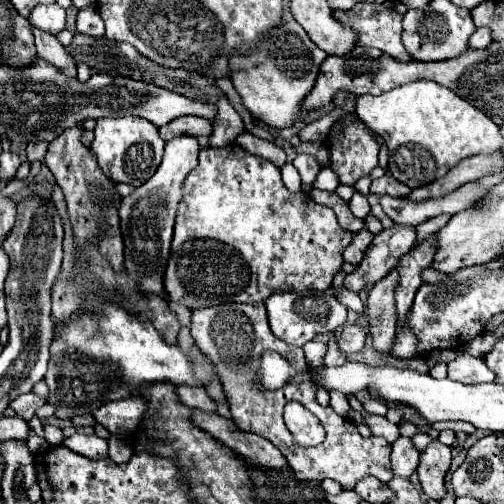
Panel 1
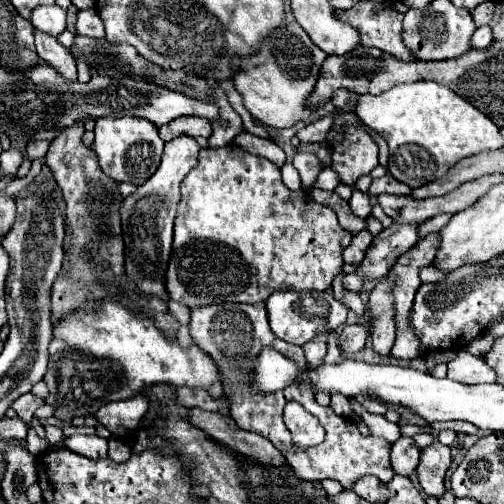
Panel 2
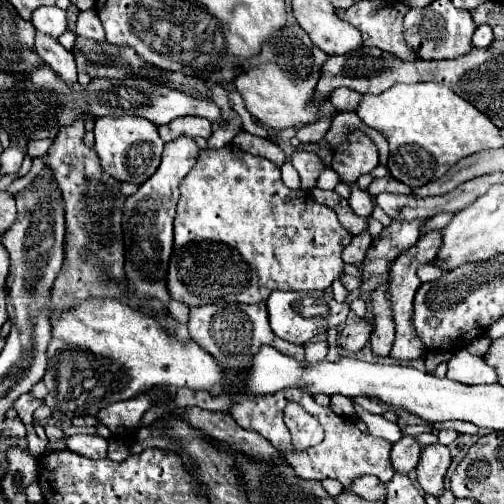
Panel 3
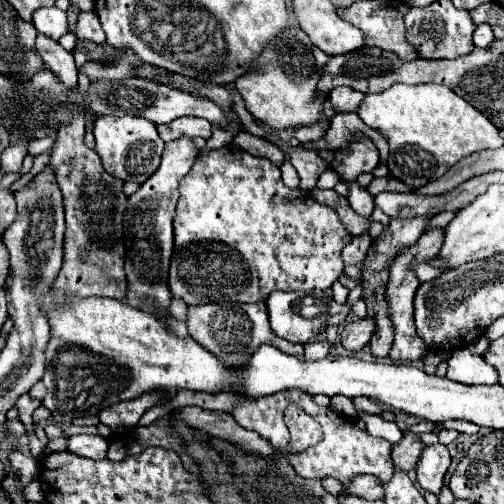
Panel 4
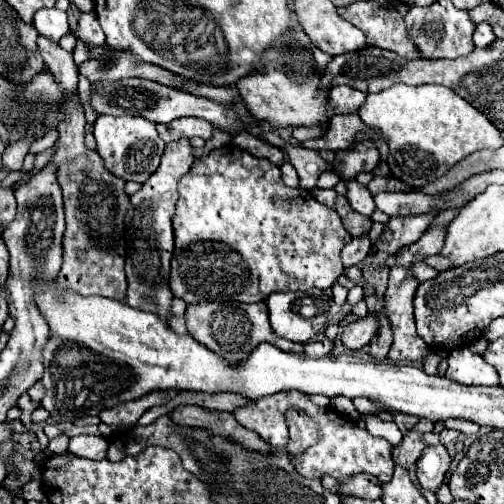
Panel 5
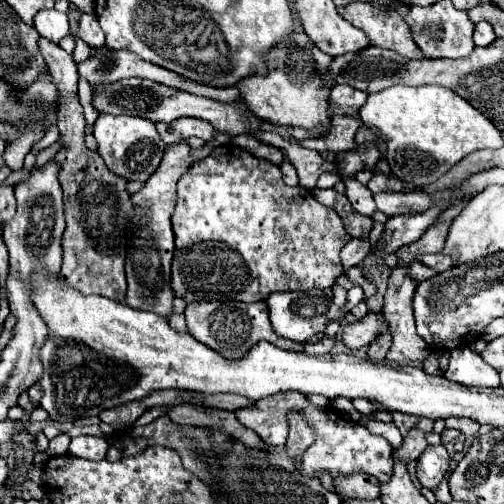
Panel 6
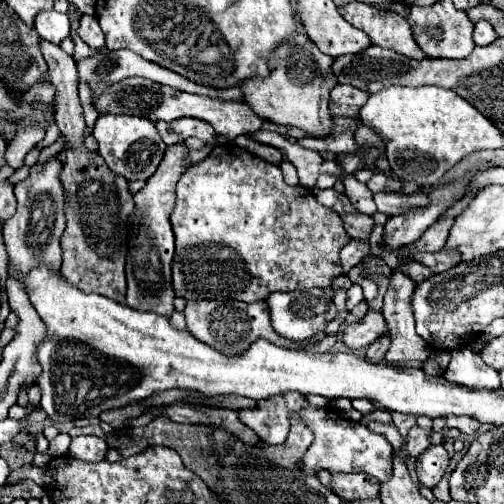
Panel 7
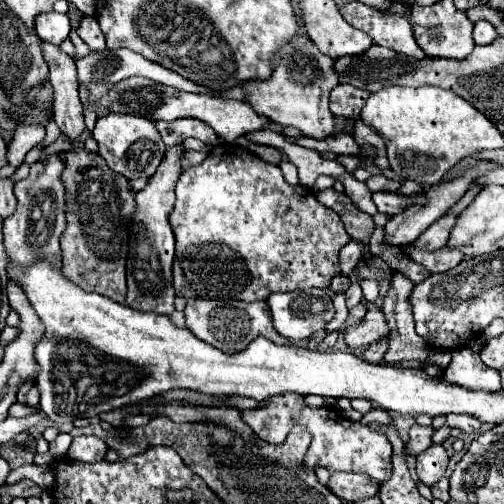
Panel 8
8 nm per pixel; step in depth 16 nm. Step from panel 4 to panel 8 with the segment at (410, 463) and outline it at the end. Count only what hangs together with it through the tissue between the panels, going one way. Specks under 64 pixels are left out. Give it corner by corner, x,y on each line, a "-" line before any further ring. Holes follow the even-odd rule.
414,424
410,428
410,438
408,438
408,444
404,446
404,454
406,454
406,450
412,456
418,456
420,452
424,452
432,444
432,440
430,440
432,432
434,432
434,428
424,428
424,426

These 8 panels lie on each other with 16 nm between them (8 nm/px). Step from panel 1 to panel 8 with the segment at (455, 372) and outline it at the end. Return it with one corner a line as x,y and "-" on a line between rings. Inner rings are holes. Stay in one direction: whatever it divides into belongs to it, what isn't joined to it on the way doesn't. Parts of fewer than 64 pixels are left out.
468,348
452,350
452,360
444,370
444,378
450,384
458,384
468,390
486,390
486,392
502,390
498,372
488,368
480,360
480,356
472,354

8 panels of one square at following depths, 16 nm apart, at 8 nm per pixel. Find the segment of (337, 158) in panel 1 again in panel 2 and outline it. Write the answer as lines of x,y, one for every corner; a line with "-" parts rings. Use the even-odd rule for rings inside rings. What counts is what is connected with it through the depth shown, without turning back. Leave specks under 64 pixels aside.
346,126
342,138
330,150
330,168
340,176
342,184
354,186
360,176
370,174
378,166
378,144
362,126

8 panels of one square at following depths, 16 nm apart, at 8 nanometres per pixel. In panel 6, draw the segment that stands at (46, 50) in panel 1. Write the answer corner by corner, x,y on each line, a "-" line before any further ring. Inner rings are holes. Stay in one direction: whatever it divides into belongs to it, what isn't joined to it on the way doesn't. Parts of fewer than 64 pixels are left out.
38,38
40,54
44,62
48,64
48,72
54,80
54,84
60,88
60,150
54,154
54,162
60,164
58,180
64,190
64,210
66,210
66,232
62,236
62,248
64,248
64,262
60,270
60,278
70,288
76,288
80,294
100,294
118,302
124,302
126,298
126,276
124,276
124,258
126,258
126,214
132,210
130,194
126,192
126,182
120,176
114,176
108,172
104,160
98,156
98,152
92,152
84,146
84,112
78,102
78,70
76,62
72,60
72,54
64,52
58,44
52,44
50,40

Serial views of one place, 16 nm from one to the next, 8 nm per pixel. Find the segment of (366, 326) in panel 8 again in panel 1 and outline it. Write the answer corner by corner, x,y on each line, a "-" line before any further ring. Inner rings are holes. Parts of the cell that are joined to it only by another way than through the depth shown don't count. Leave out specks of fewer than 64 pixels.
346,326
340,336
338,336
338,350
344,354
352,354
352,352
360,352
364,346
364,330
360,326

